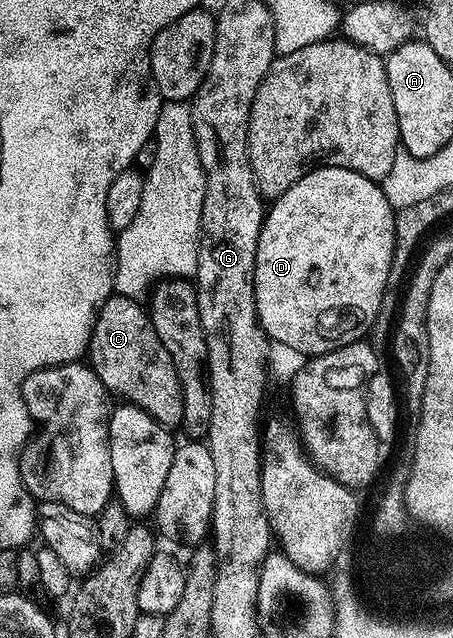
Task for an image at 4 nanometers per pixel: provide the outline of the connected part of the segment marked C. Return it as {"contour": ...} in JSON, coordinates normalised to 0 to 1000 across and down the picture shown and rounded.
{"contour":[[[238,466],[214,487],[192,549],[194,571],[252,624],[325,644],[360,668],[397,668],[404,613],[386,569],[342,519],[329,486],[298,466]]]}

